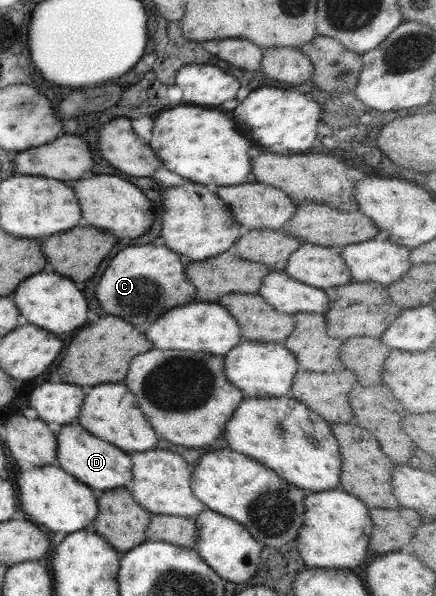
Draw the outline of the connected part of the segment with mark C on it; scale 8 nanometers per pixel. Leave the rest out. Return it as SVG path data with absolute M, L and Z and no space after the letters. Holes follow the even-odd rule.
M128 246L122 252L118 252L108 266L104 268L96 288L94 296L100 304L100 308L106 314L118 314L118 318L130 322L130 324L140 324L158 318L162 312L166 312L172 306L182 306L190 302L196 302L192 296L194 288L184 278L184 268L178 262L178 256L170 252L164 246ZM154 286L154 294L152 294Z

